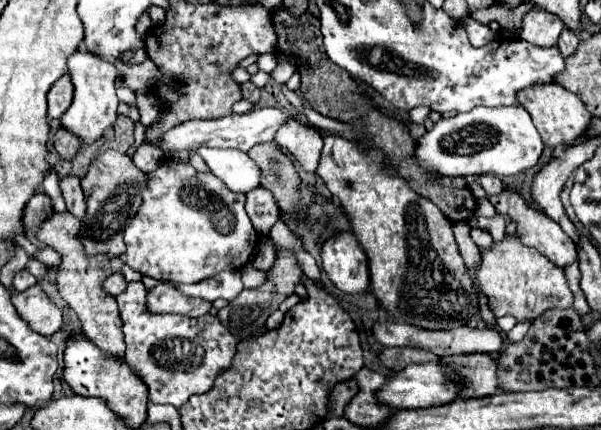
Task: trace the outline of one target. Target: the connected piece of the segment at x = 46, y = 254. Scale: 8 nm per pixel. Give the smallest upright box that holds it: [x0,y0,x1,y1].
[35,246,61,268]

